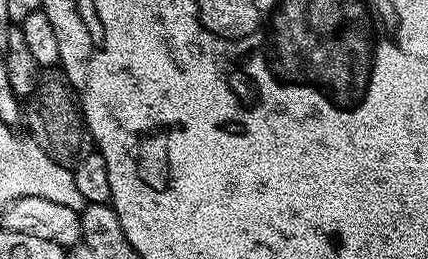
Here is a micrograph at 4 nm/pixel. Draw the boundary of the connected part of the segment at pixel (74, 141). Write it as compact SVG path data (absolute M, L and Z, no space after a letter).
M61 71L43 76L36 91L32 91L32 95L25 98L24 125L25 128L30 128L29 136L34 142L60 165L75 167L95 148L90 128L82 117L82 107L74 96L65 73Z

